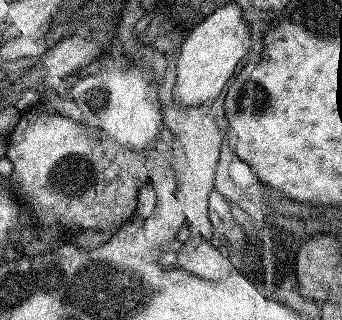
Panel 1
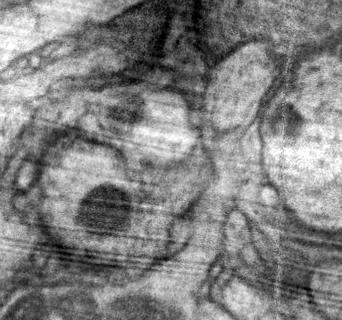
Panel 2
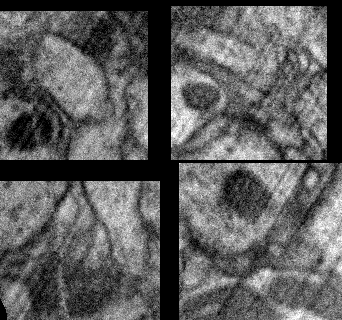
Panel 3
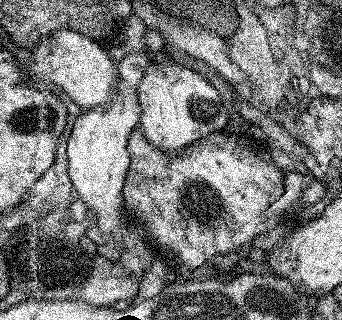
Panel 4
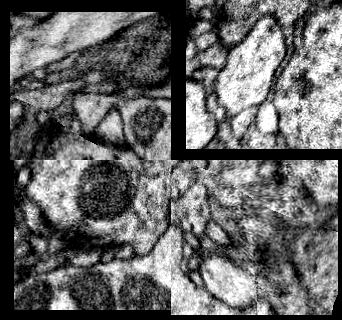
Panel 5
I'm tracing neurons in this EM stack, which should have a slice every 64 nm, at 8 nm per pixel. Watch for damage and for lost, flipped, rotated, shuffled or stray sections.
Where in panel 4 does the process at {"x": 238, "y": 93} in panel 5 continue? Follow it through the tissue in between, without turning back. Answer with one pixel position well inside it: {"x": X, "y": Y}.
{"x": 81, "y": 67}

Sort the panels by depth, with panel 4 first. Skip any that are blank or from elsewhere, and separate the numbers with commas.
4, 3, 1, 2, 5

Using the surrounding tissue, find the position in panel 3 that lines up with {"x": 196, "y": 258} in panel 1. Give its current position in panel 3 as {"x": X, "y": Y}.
{"x": 120, "y": 312}

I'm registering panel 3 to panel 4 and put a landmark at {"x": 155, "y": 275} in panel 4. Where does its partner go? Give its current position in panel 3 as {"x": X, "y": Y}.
{"x": 196, "y": 264}

